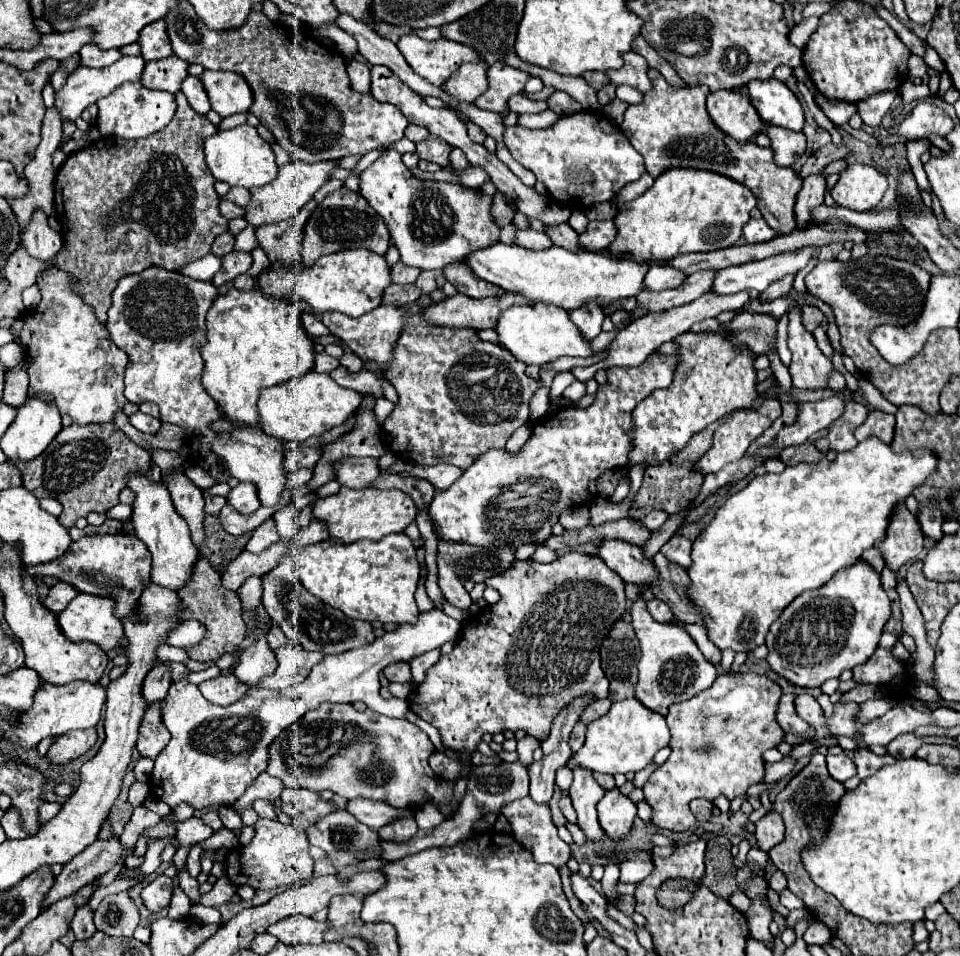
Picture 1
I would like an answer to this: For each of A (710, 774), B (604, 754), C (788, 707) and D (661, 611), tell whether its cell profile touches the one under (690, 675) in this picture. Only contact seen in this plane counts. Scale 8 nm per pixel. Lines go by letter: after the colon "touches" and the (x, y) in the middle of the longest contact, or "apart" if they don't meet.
A: touches (690, 697)
B: touches (648, 707)
C: apart
D: touches (653, 617)

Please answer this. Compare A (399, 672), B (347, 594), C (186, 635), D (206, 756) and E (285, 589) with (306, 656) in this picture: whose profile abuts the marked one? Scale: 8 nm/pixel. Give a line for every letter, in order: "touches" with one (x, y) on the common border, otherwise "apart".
A: apart
B: apart
C: apart
D: touches (297, 682)
E: touches (307, 648)

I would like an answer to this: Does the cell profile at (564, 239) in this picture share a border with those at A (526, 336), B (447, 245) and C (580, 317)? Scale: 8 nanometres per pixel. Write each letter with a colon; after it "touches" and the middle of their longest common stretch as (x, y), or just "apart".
A: apart
B: apart
C: apart

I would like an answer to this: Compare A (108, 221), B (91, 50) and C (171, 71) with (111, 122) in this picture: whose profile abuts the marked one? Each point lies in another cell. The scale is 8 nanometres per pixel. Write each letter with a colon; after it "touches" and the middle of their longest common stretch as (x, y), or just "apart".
A: touches (152, 133)
B: apart
C: touches (156, 89)

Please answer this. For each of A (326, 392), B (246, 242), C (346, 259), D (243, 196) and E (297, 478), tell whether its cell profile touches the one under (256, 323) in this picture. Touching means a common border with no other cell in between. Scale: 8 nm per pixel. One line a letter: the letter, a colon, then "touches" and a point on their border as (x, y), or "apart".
A: touches (275, 385)
B: apart
C: touches (272, 297)
D: apart
E: apart

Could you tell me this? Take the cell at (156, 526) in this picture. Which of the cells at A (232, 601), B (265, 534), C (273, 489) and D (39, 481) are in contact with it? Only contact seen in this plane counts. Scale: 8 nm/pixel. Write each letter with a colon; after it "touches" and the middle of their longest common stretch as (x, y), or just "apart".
A: touches (189, 573)
B: apart
C: apart
D: touches (134, 471)

